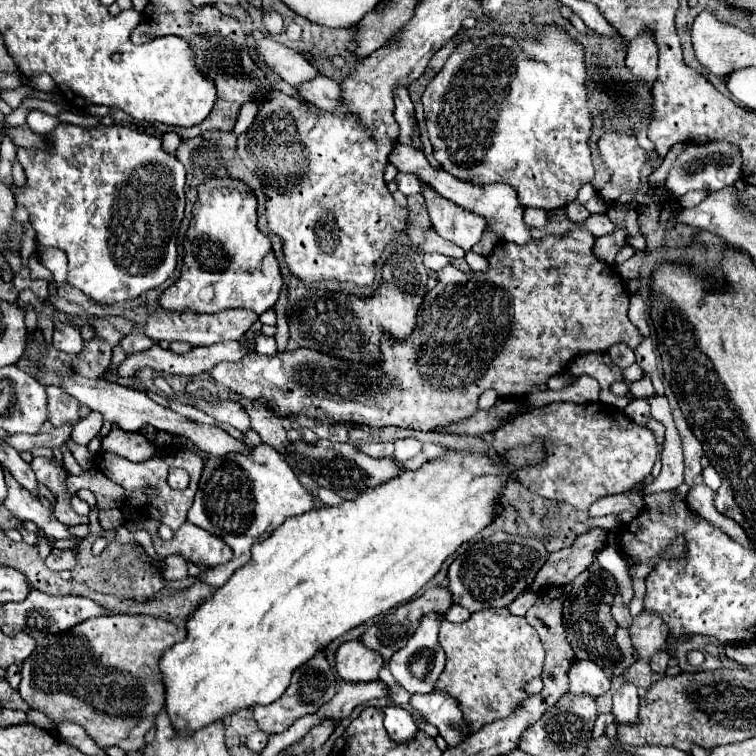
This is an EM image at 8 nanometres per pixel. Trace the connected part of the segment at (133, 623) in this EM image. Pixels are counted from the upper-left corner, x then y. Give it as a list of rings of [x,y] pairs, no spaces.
[[[109,614],[89,618],[73,626],[69,632],[57,634],[49,644],[39,644],[35,648],[33,656],[29,656],[21,666],[19,694],[33,710],[43,712],[55,724],[61,720],[81,724],[101,748],[119,746],[125,752],[143,750],[145,734],[155,726],[157,712],[163,708],[163,684],[157,662],[167,648],[181,640],[185,640],[185,630],[163,618],[143,614]]]

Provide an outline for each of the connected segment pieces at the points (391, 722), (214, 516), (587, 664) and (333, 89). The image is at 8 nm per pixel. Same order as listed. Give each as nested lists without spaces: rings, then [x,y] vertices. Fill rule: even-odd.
[[[399,706],[385,708],[385,730],[389,732],[389,738],[393,738],[393,742],[397,744],[407,744],[417,734],[417,726],[411,714]]]
[[[267,444],[255,446],[251,454],[209,456],[195,502],[187,514],[187,522],[225,540],[225,544],[229,544],[233,550],[233,560],[203,572],[195,580],[203,580],[211,586],[223,586],[235,570],[251,560],[253,544],[263,542],[275,528],[283,524],[287,516],[305,514],[315,508],[315,498],[299,484],[285,458]]]
[[[577,660],[569,668],[569,694],[589,694],[593,698],[609,690],[607,674],[591,660]]]
[[[317,76],[315,80],[299,86],[297,90],[305,100],[325,112],[337,112],[337,108],[341,106],[341,86],[327,76]]]

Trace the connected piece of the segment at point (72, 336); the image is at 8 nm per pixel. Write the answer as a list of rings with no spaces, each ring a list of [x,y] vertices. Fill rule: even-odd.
[[[63,322],[55,324],[53,344],[55,344],[55,348],[59,348],[63,352],[73,352],[73,354],[83,350],[83,338],[81,338],[79,330],[73,328],[71,324],[63,324]]]

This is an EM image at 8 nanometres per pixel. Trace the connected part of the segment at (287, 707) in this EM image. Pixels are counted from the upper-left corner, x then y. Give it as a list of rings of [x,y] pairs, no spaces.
[[[319,652],[315,654],[309,662],[305,662],[303,666],[299,666],[293,672],[291,684],[289,688],[283,692],[281,698],[277,698],[275,702],[267,704],[267,706],[255,706],[253,708],[253,718],[257,720],[259,728],[267,734],[279,734],[283,730],[287,730],[297,718],[315,712],[317,708],[321,708],[325,702],[329,702],[337,692],[337,676],[333,666],[325,660],[325,654]]]

